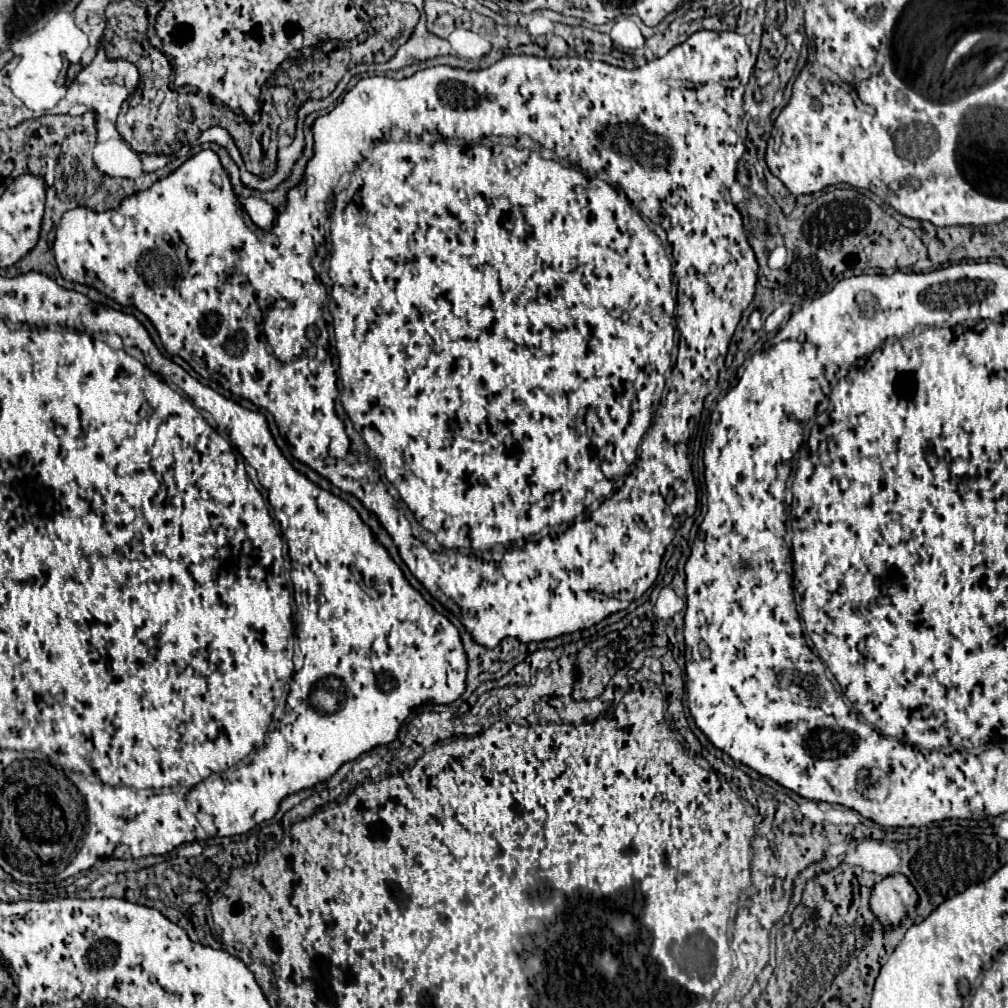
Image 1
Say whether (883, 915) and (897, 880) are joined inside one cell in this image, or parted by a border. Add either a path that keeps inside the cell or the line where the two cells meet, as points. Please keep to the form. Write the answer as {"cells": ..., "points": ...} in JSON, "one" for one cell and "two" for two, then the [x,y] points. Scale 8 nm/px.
{"cells":"one","points":[[889,890]]}

